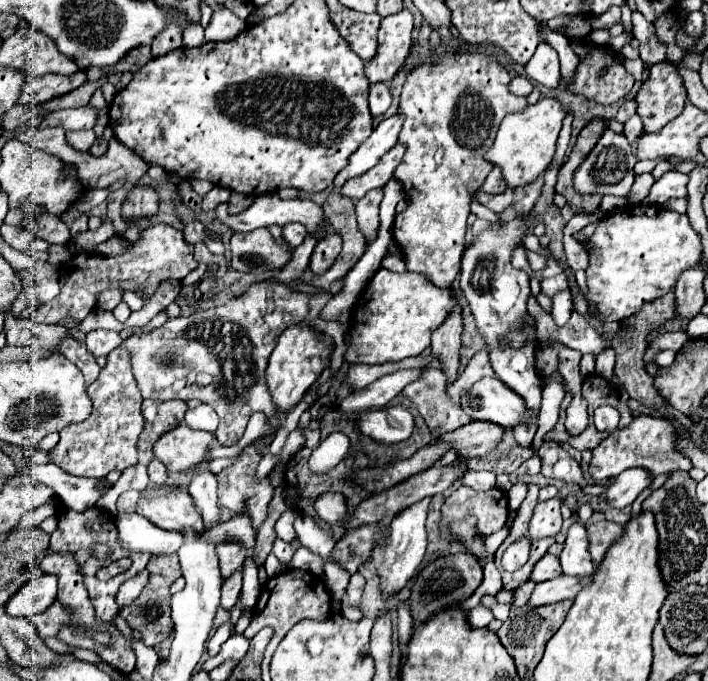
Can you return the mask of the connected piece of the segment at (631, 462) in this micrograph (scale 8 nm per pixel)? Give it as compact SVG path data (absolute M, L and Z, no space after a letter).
M640 415L634 419L624 429L616 429L610 433L608 439L604 439L594 451L592 451L592 461L590 461L590 477L594 481L608 481L610 477L630 469L630 467L642 467L648 473L662 475L670 471L690 471L692 463L674 449L676 443L676 431L670 419L664 417L648 417Z

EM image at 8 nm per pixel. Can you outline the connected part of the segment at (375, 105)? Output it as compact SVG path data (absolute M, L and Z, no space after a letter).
M386 83L370 85L370 113L374 117L382 115L390 107L390 101L392 101L392 95L390 95Z

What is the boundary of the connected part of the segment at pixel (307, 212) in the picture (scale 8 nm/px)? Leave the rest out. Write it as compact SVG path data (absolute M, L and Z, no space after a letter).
M268 193L268 195L258 195L254 199L254 203L240 215L228 215L228 203L222 203L216 207L216 215L222 219L222 223L230 225L232 231L252 231L252 229L258 229L258 227L268 227L268 225L286 225L290 221L300 221L304 227L306 227L306 233L308 235L314 235L316 241L324 239L328 235L328 229L330 229L330 223L326 221L326 215L322 211L322 207L318 207L314 201L310 199L288 199L288 201L282 201L276 193Z

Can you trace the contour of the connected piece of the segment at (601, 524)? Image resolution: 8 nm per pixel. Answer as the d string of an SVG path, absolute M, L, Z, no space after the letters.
M598 521L594 525L588 525L588 539L590 539L590 557L594 565L598 565L608 551L608 547L614 543L614 539L620 535L622 525L612 521Z

